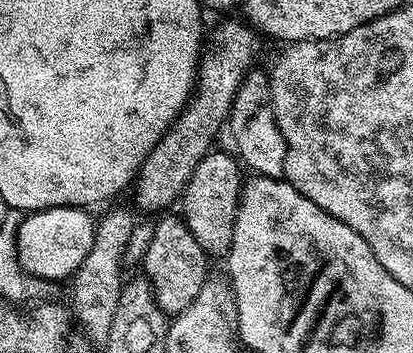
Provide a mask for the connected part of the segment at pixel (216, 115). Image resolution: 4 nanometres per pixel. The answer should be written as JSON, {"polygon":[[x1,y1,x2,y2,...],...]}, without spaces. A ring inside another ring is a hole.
{"polygon":[[245,19,226,20,214,29,209,29,204,40,204,47,198,62,198,74,195,89,181,114,174,121,169,131,162,136,151,154,142,163,141,170,132,185,133,203,142,214,162,214,175,207,176,201,186,188,188,178,199,162,215,147,214,139,218,131,230,119,232,102,240,82,251,71,254,59,258,56,260,36]]}

